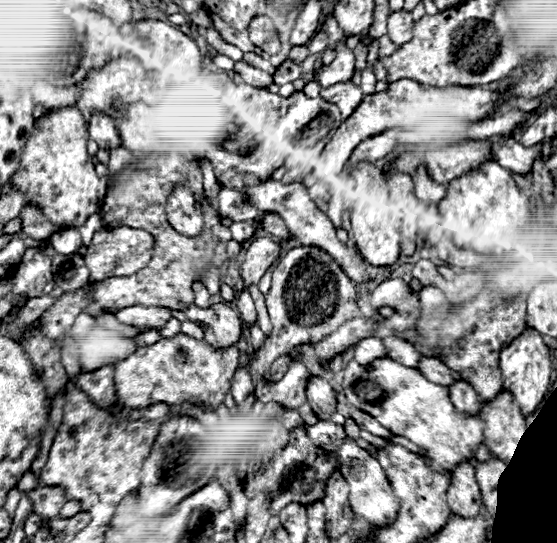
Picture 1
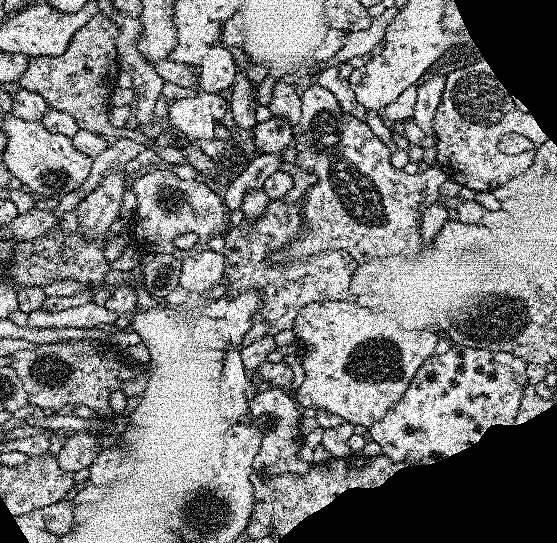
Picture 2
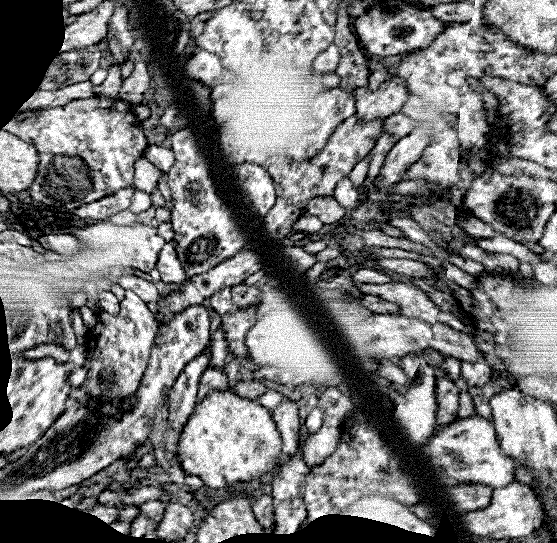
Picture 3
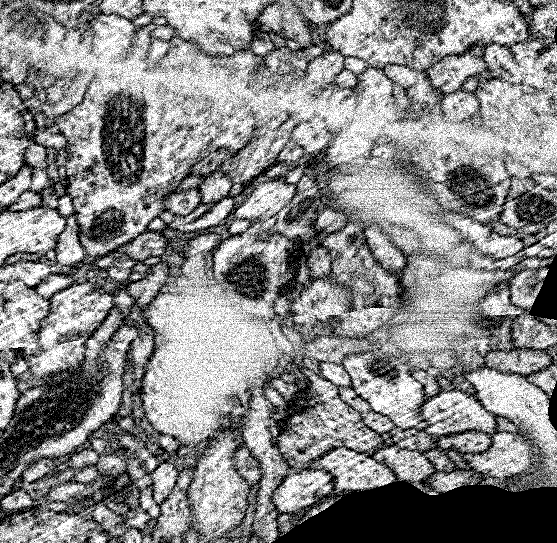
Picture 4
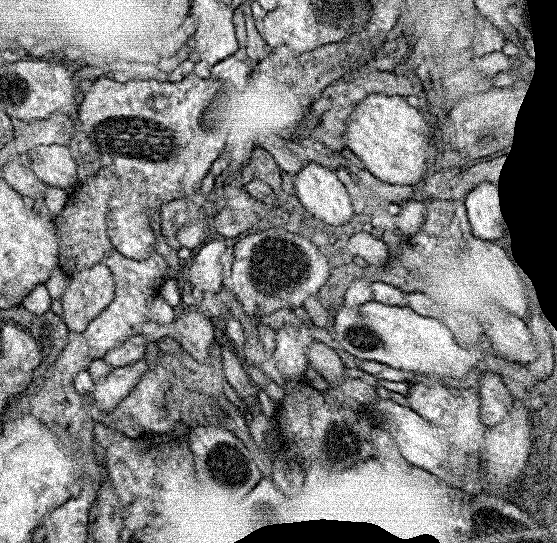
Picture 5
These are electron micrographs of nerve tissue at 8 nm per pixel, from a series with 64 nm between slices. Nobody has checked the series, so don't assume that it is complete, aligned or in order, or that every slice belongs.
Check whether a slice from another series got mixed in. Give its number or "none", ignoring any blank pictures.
none

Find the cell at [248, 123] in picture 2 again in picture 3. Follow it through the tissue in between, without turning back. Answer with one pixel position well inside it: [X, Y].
[239, 323]

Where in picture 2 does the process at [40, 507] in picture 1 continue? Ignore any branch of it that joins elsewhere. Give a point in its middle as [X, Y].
[76, 451]

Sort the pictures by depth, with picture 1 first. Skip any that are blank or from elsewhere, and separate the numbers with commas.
1, 5, 3, 4, 2

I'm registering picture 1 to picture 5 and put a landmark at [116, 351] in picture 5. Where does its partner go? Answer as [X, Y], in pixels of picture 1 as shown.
[133, 313]

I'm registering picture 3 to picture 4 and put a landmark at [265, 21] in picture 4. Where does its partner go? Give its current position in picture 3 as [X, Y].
[321, 63]

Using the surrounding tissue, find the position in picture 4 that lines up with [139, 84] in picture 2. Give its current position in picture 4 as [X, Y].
[266, 386]

